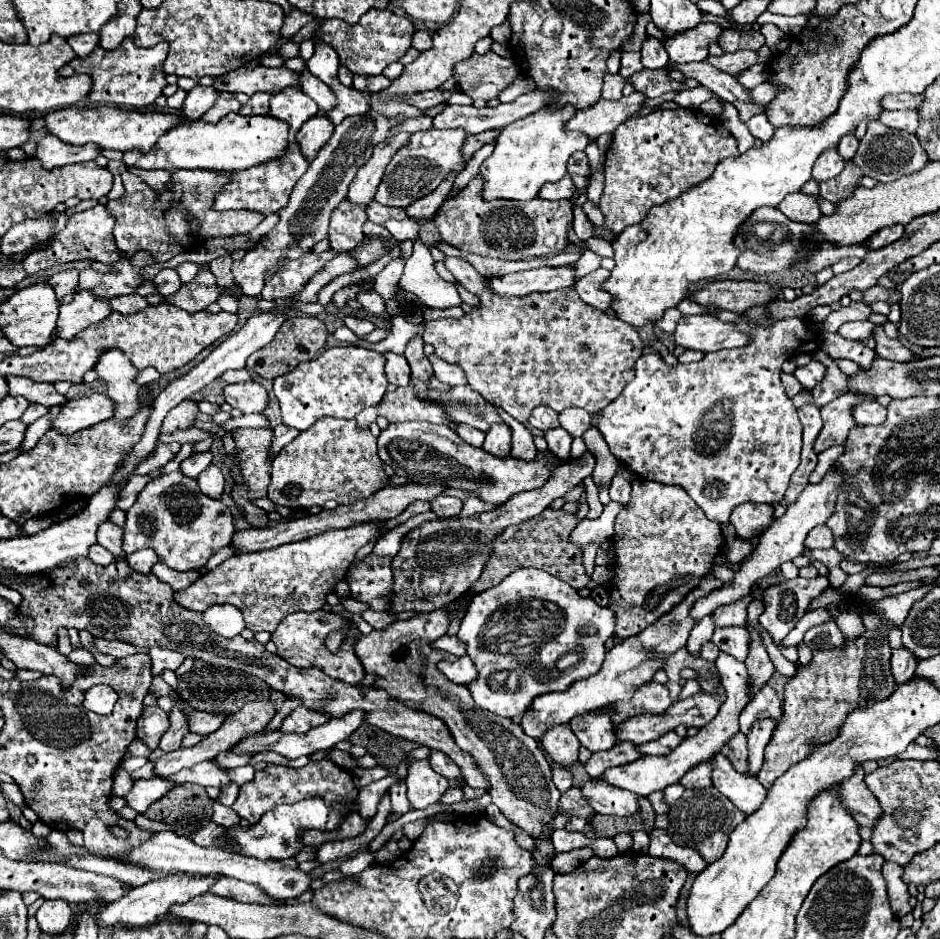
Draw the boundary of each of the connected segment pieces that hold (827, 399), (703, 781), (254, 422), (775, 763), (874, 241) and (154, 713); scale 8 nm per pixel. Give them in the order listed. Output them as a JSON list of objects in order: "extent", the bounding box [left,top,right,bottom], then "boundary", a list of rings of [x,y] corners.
[{"extent":[811,351,847,407],"boundary":[[[815,351],[813,353],[813,359],[821,361],[823,365],[827,365],[827,377],[823,377],[823,381],[811,389],[811,395],[813,395],[813,403],[817,407],[823,407],[827,403],[831,403],[833,399],[841,397],[843,393],[847,393],[847,375],[837,367],[835,359],[831,359],[825,351]]]},{"extent":[679,759,713,789],"boundary":[[[709,759],[705,763],[695,765],[695,769],[689,769],[681,777],[679,783],[685,789],[703,789],[703,787],[709,787],[711,785],[711,773],[713,773],[713,765],[711,765],[711,759]]]},{"extent":[223,415,271,431],"boundary":[[[241,415],[237,419],[231,419],[227,423],[223,423],[223,427],[227,431],[237,429],[237,427],[269,427],[271,421],[265,415]]]},{"extent":[757,629,897,789],"boundary":[[[887,629],[867,631],[857,641],[847,641],[843,655],[817,651],[811,665],[799,667],[797,675],[789,679],[785,685],[783,721],[777,723],[769,745],[765,747],[765,763],[757,773],[757,779],[765,789],[771,789],[773,781],[781,777],[791,765],[809,757],[817,747],[833,741],[851,711],[873,705],[895,691],[897,683],[889,667],[891,647],[885,639],[885,631]]]},{"extent":[867,225,905,249],"boundary":[[[891,225],[891,227],[883,227],[879,229],[875,235],[871,235],[871,241],[867,241],[869,249],[881,249],[885,245],[891,245],[893,241],[897,241],[899,237],[903,237],[905,227],[903,225]]]},{"extent":[137,707,169,749],"boundary":[[[159,707],[143,709],[137,725],[137,737],[143,739],[151,749],[155,749],[159,745],[161,735],[167,731],[167,725],[169,725],[169,719],[165,711],[161,711]]]}]

